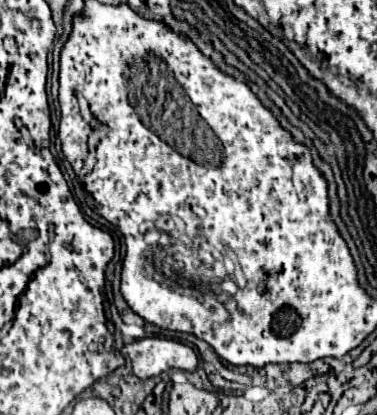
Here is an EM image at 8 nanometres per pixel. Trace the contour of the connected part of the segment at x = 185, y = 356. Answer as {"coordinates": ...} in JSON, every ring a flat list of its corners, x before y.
{"coordinates":[[140,338,122,348,132,360,132,370,140,380,158,376,166,370,196,372,200,360,194,348,168,338]]}

